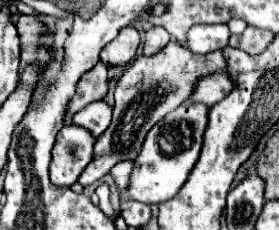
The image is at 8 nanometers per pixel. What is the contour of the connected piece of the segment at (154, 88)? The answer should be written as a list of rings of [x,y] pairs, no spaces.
[[[170,42],[164,50],[160,50],[154,56],[136,58],[136,62],[120,76],[116,84],[112,124],[96,140],[96,160],[88,164],[88,168],[84,170],[84,176],[80,176],[78,182],[82,186],[88,186],[100,180],[106,172],[110,172],[110,168],[118,160],[124,160],[124,158],[134,160],[142,148],[142,142],[148,130],[188,98],[188,92],[192,92],[192,84],[200,76],[224,70],[224,68],[226,68],[226,60],[220,50],[210,52],[210,54],[194,54],[186,46],[180,46],[178,42]]]

